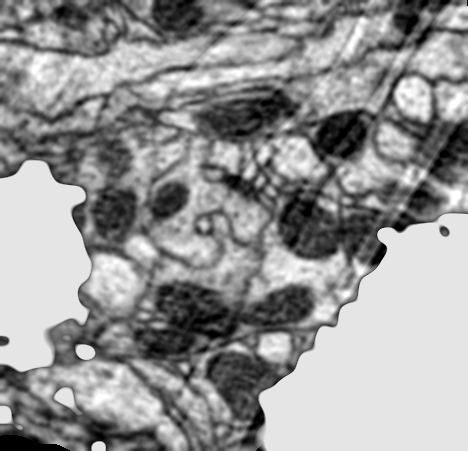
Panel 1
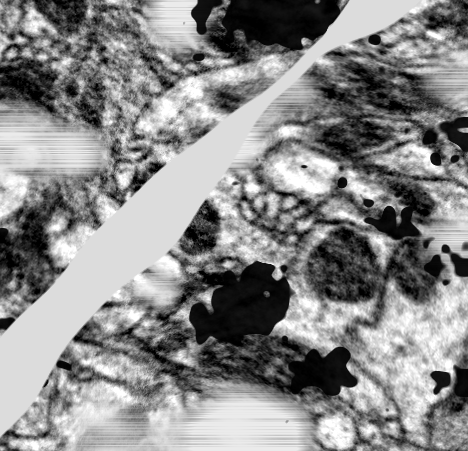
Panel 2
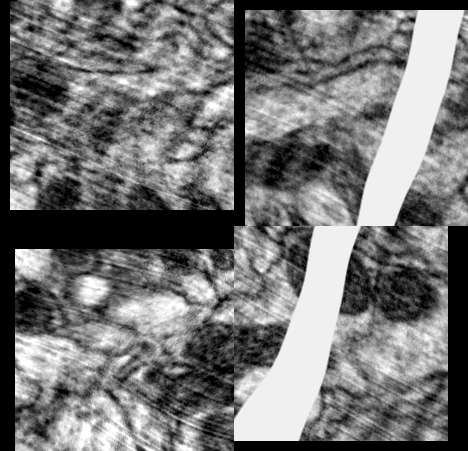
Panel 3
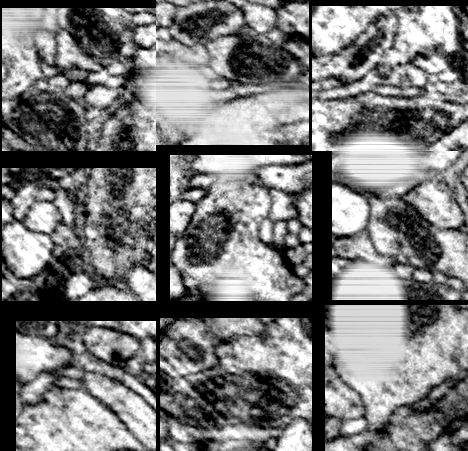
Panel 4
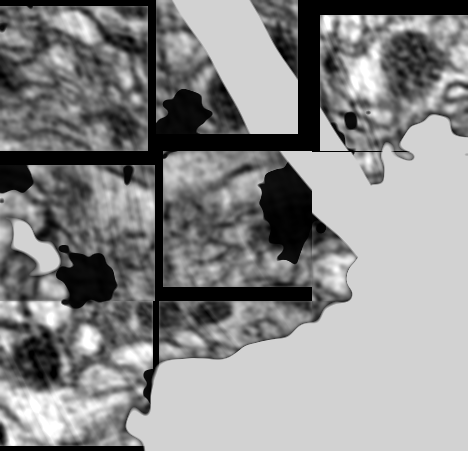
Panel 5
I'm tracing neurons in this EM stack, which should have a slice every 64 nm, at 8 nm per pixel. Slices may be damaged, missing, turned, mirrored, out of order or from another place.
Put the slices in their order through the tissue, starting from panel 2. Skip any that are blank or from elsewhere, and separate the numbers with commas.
2, 4, 3, 5, 1

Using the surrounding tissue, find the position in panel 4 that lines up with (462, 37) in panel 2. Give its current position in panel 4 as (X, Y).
(451, 68)

